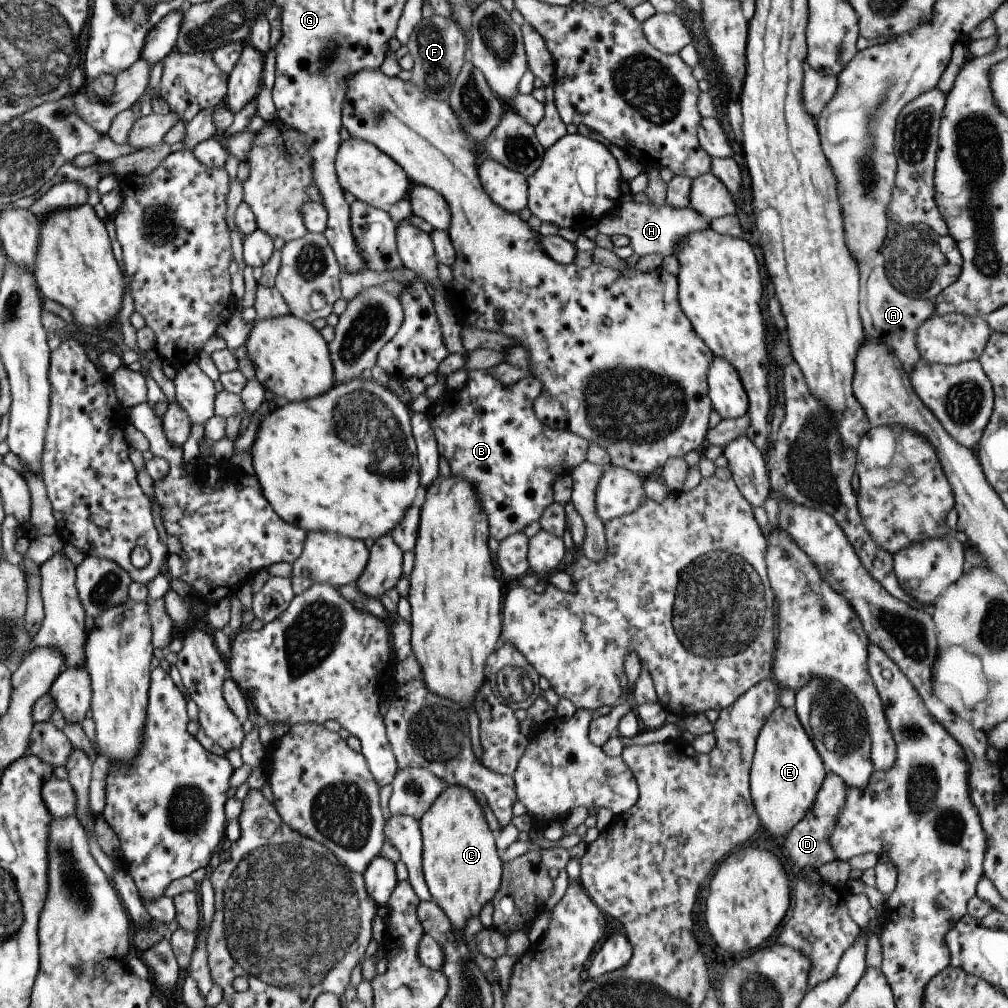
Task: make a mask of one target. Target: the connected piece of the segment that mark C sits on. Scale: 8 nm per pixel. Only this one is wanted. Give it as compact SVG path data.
M450 785L443 789L432 805L418 820L422 840L422 875L432 901L441 908L450 925L457 931L465 928L465 922L478 916L479 910L488 902L491 903L499 890L502 875L500 854L494 843L495 833L485 823L481 807L473 798L472 790L463 786Z

